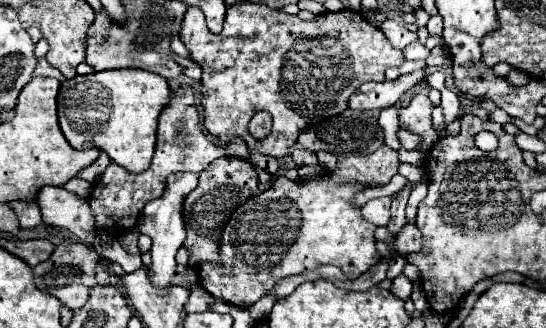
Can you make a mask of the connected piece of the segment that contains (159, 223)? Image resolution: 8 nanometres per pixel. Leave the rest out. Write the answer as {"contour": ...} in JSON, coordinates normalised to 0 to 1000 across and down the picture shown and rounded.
{"contour":[[[328,524],[328,530],[313,530],[302,555],[302,585],[295,604],[269,616],[269,628],[262,634],[255,671],[251,671],[251,701],[258,713],[269,713],[280,732],[280,756],[277,756],[277,780],[280,780],[280,811],[277,811],[277,835],[280,835],[280,872],[288,878],[306,878],[313,872],[313,848],[321,841],[321,774],[324,762],[335,750],[339,738],[339,683],[335,683],[335,610],[342,604],[342,591],[350,579],[361,573],[364,555],[364,530],[353,524]]]}

